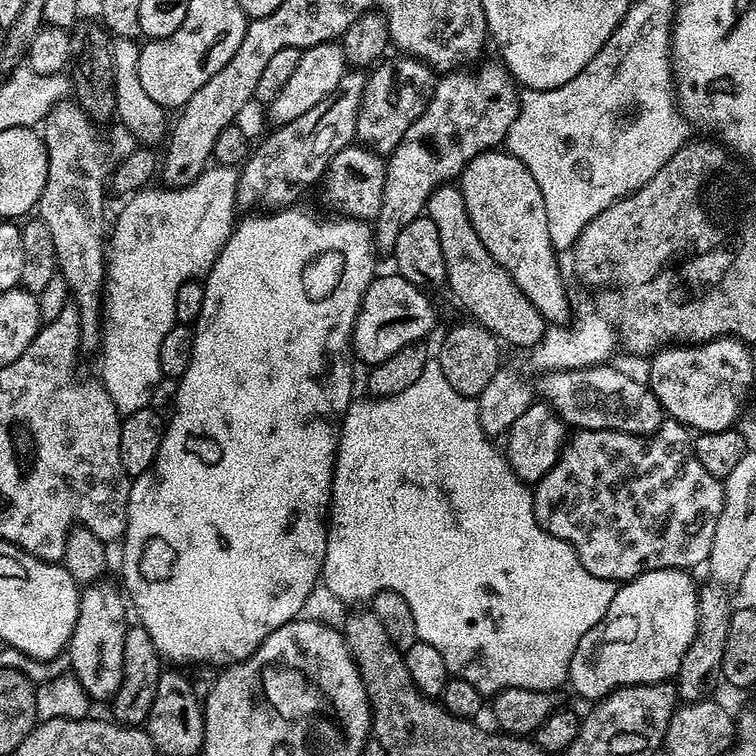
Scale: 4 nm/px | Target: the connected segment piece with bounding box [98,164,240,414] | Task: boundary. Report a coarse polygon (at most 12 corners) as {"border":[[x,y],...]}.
{"border":[[239,171],[149,186],[106,244],[98,379],[149,407],[174,297],[234,227]]}

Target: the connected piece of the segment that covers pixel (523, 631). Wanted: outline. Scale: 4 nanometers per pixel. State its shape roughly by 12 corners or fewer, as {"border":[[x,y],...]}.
{"border":[[439,359],[338,428],[322,573],[481,694],[559,689],[617,585]]}

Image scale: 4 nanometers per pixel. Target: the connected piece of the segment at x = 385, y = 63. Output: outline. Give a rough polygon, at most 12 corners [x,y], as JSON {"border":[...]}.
{"border":[[413,56],[381,60],[364,81],[356,140],[392,153],[438,79]]}

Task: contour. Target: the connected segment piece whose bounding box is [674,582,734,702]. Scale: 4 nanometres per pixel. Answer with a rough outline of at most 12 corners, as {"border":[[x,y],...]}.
{"border":[[699,589],[696,633],[674,677],[681,701],[705,699],[726,650],[734,604]]}

